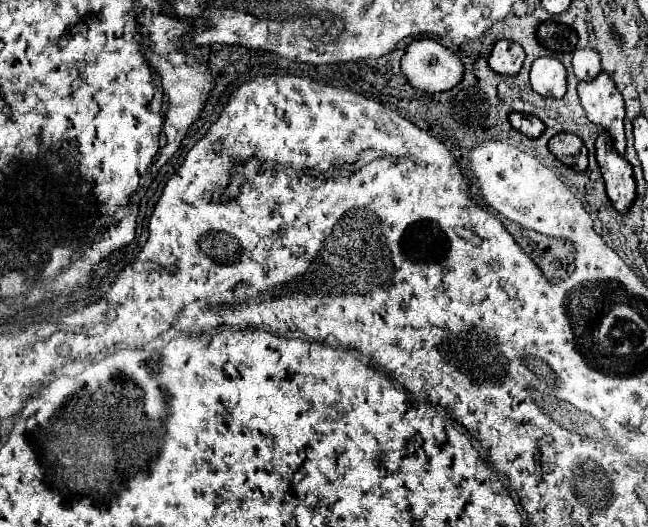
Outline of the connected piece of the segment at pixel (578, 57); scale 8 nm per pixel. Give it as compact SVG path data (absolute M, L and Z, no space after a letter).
M591 48L575 50L575 54L573 54L573 70L575 70L575 76L579 80L585 80L585 82L593 80L601 72L599 54L595 50L591 50Z

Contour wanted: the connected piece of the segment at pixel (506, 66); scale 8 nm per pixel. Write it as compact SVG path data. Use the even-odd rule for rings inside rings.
M499 40L493 46L493 52L489 56L489 66L499 74L513 76L521 70L523 60L525 60L525 52L521 44L511 42L511 40Z

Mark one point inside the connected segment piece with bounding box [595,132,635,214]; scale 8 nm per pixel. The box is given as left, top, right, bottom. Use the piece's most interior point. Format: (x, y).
(617, 172)

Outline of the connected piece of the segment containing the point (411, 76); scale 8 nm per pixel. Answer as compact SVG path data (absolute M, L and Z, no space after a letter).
M431 38L413 40L403 58L401 72L407 82L425 92L451 90L463 78L463 64L457 54Z

